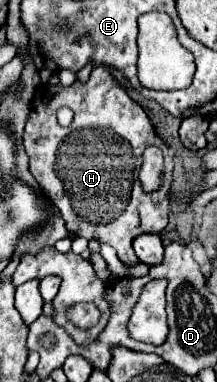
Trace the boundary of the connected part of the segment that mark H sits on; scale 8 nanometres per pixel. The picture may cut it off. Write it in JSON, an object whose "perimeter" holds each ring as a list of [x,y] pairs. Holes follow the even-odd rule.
{"perimeter":[[[94,66],[86,82],[76,80],[72,86],[40,86],[30,104],[24,128],[24,148],[30,158],[32,176],[50,200],[56,202],[70,234],[110,244],[116,248],[118,258],[130,264],[138,262],[132,240],[146,232],[160,234],[166,228],[174,160],[144,108],[128,96],[106,66]],[[60,106],[74,110],[74,120],[68,128],[62,128],[56,122],[56,110]],[[150,144],[164,152],[166,170],[162,188],[154,194],[144,194],[138,170],[142,152]],[[108,212],[120,214],[108,218]]]}

